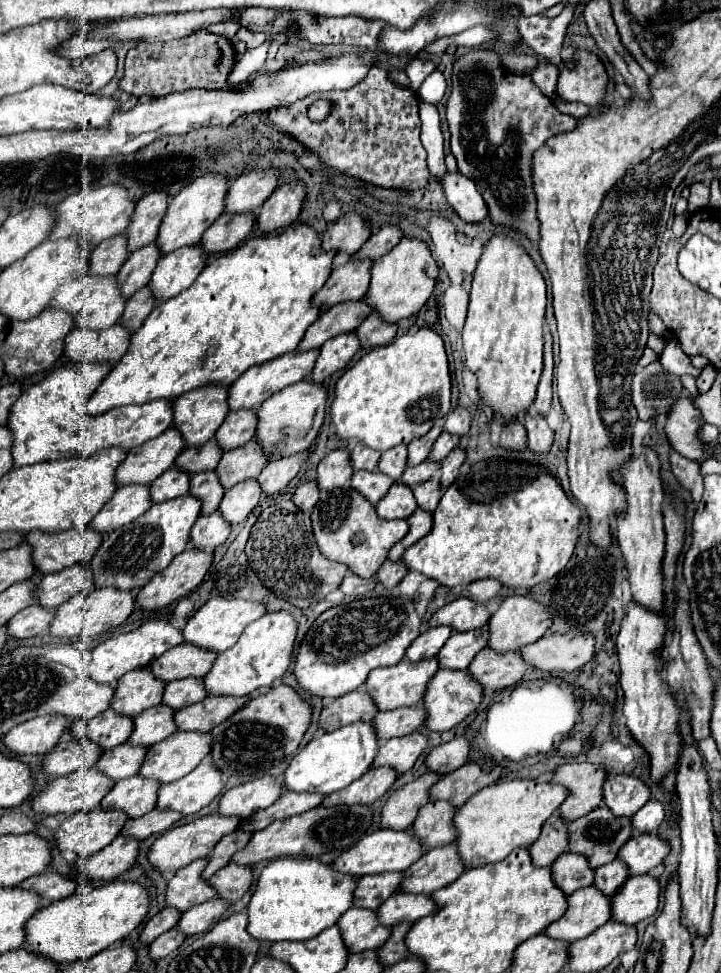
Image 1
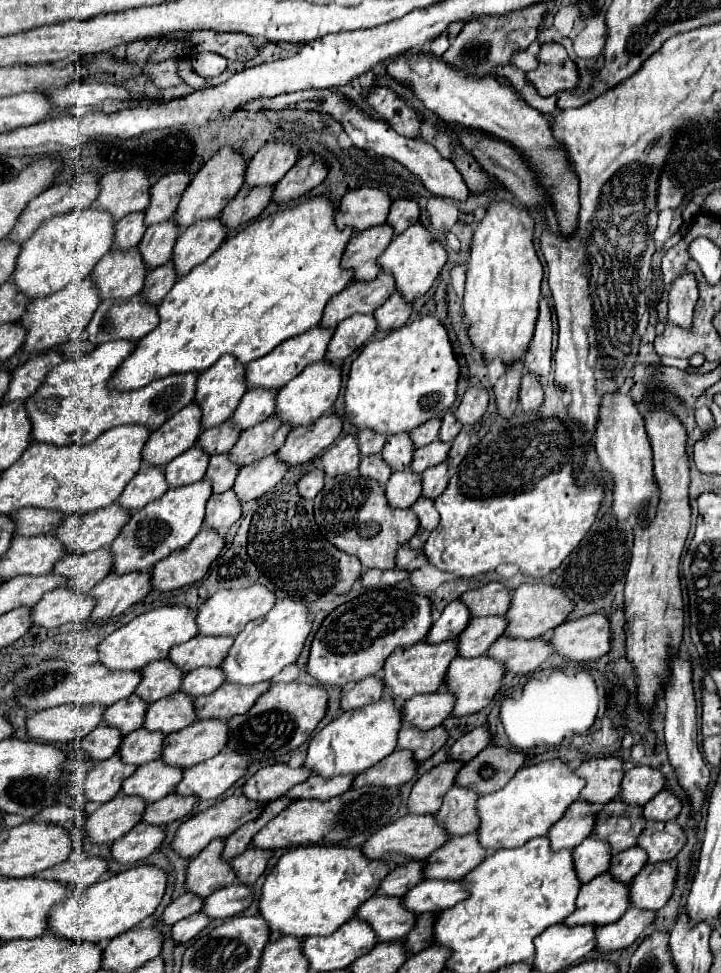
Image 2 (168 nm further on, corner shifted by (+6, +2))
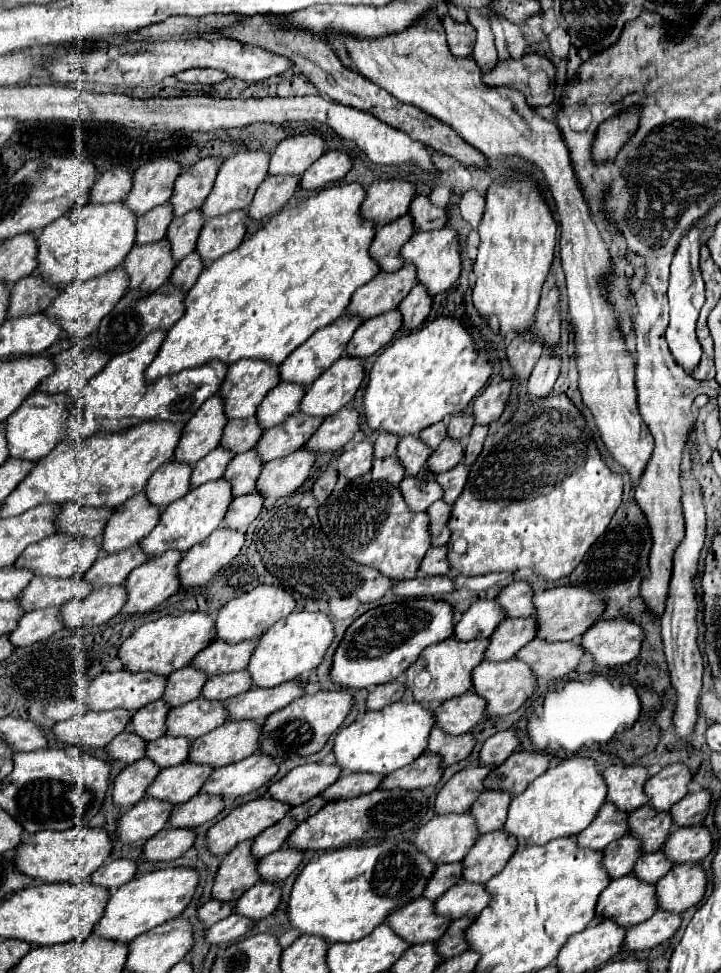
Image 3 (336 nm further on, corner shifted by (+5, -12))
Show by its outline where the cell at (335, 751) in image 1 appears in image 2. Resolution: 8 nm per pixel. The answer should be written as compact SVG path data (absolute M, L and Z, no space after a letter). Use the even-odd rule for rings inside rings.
M383 697L381 701L375 701L361 709L345 711L341 717L333 719L311 739L305 767L313 769L317 775L323 777L363 773L365 769L377 765L381 759L389 757L397 749L399 729L401 729L401 707L391 697Z

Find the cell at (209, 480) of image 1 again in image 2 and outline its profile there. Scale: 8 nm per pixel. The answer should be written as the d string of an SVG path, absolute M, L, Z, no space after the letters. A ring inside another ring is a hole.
M227 453L213 455L209 461L207 475L205 475L213 483L213 493L223 493L223 491L231 489L237 475L239 475L239 469L241 467L235 461L231 461Z

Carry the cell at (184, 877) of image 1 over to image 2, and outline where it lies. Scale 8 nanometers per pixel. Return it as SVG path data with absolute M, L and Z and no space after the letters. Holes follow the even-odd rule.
M225 839L211 841L189 865L187 869L187 889L199 897L209 897L213 891L235 883L235 871L231 869L229 861L221 857L225 847Z

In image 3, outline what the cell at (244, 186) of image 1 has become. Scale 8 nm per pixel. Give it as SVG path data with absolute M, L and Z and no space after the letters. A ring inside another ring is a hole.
M294 135L286 137L270 155L268 175L302 175L320 155L324 143L318 135Z

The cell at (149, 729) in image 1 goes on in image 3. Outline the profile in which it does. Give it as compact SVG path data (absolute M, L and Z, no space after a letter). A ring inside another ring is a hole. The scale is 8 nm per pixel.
M198 697L186 705L180 705L168 711L166 735L196 739L220 727L226 719L228 719L228 713L224 711L220 701L208 701Z

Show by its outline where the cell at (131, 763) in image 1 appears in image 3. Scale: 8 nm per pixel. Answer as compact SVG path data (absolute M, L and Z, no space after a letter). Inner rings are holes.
M160 737L156 741L146 743L146 757L152 759L160 769L172 767L186 761L188 755L188 739L184 737Z

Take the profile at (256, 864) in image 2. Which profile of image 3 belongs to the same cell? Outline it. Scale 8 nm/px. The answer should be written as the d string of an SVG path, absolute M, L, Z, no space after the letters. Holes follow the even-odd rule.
M282 847L280 851L266 855L264 859L258 861L258 871L260 871L260 881L270 881L270 883L282 883L302 861L302 851L298 849L288 849Z

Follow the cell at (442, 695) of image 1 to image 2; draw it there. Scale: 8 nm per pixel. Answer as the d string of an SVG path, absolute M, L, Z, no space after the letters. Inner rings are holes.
M455 657L445 687L457 695L453 717L481 711L501 689L507 667L491 657Z

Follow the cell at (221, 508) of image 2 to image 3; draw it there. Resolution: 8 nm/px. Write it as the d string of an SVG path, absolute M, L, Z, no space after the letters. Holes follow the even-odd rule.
M258 493L236 497L230 503L230 507L228 507L228 511L222 519L222 525L228 527L228 529L244 531L258 517L258 513L262 509L262 503L264 503L264 499Z

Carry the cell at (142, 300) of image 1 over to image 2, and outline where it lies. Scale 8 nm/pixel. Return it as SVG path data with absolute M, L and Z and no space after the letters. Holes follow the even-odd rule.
M167 261L163 263L161 267L155 267L151 269L151 273L147 275L145 279L145 287L141 291L141 295L153 303L153 305L159 305L163 301L163 297L171 291L171 287L175 285L177 281L177 273L175 273L175 267L173 267L173 261Z

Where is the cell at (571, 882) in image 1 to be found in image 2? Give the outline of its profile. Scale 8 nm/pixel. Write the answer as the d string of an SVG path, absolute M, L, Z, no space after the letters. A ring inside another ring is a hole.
M587 837L575 847L575 867L583 883L591 881L599 873L605 873L611 865L611 845L601 839Z

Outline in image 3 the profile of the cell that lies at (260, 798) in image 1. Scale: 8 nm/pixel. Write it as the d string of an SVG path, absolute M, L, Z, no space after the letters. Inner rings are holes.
M302 765L292 769L286 777L272 783L268 787L268 795L272 799L284 801L288 805L302 805L322 793L328 785L332 785L340 775L340 767L334 765Z

